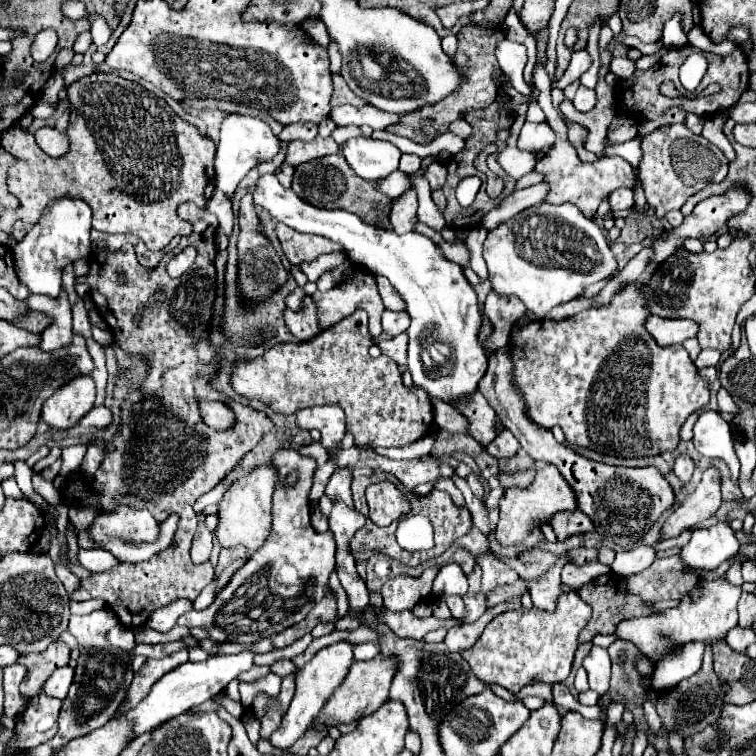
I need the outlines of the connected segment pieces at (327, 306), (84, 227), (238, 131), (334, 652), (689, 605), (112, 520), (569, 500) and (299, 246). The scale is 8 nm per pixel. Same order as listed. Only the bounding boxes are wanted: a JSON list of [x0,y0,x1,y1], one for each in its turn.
[[311,267,385,337],[13,199,91,299],[215,113,281,199],[269,641,353,749],[617,577,741,661],[89,507,159,543],[495,465,577,545],[275,223,345,265]]

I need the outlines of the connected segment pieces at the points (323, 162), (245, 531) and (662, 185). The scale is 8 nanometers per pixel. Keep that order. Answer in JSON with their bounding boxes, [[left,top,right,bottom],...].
[[291,153,393,229],[215,465,275,595],[639,125,727,219]]

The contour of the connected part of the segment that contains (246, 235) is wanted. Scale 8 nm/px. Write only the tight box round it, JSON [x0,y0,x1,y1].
[237,193,289,299]

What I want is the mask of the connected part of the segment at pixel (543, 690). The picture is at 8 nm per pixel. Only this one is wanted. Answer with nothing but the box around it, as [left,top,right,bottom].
[516,682,553,702]

